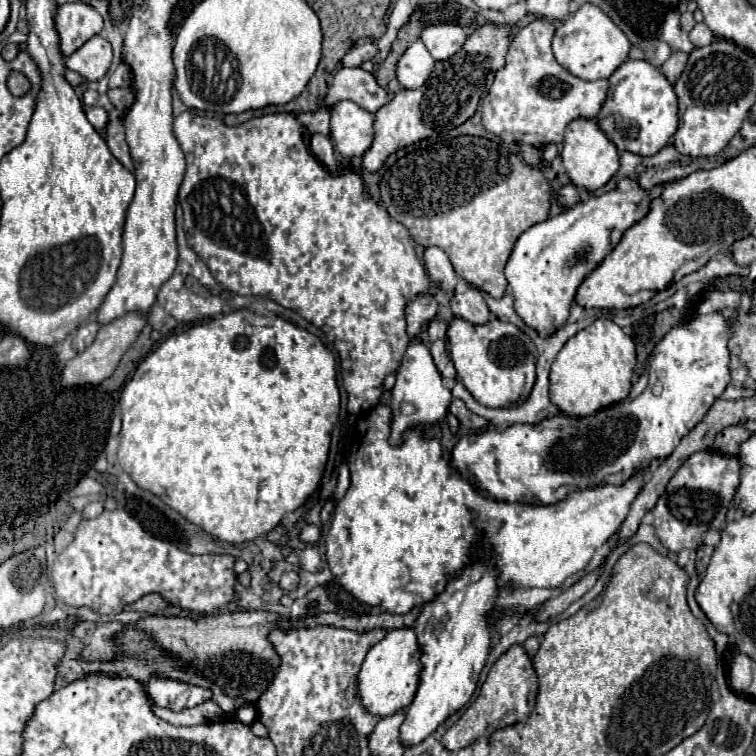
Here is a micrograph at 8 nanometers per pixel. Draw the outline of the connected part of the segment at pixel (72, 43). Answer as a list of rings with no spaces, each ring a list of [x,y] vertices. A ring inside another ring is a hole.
[[[80,2],[60,6],[54,22],[60,36],[62,56],[70,56],[72,52],[76,52],[102,28],[102,16],[92,6]]]

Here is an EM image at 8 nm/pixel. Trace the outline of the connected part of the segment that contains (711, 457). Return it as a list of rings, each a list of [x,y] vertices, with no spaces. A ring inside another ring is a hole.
[[[720,452],[692,454],[672,476],[672,480],[666,486],[666,492],[658,498],[656,506],[652,508],[654,530],[658,540],[670,552],[680,552],[684,548],[696,550],[698,546],[702,546],[710,530],[716,532],[722,530],[726,512],[734,500],[738,484],[740,484],[738,458]]]

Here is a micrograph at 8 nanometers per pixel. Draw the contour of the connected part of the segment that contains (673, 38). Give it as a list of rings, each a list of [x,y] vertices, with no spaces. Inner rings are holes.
[[[674,8],[666,14],[664,24],[662,24],[662,38],[676,52],[686,52],[688,54],[694,48],[694,44],[688,38],[688,32],[684,32],[684,28],[680,28],[680,10],[678,8]]]

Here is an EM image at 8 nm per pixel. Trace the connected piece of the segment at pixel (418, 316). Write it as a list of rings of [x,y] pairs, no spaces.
[[[420,294],[416,296],[408,306],[406,306],[406,320],[408,320],[408,334],[416,336],[420,328],[430,322],[436,314],[436,302],[430,294]]]

